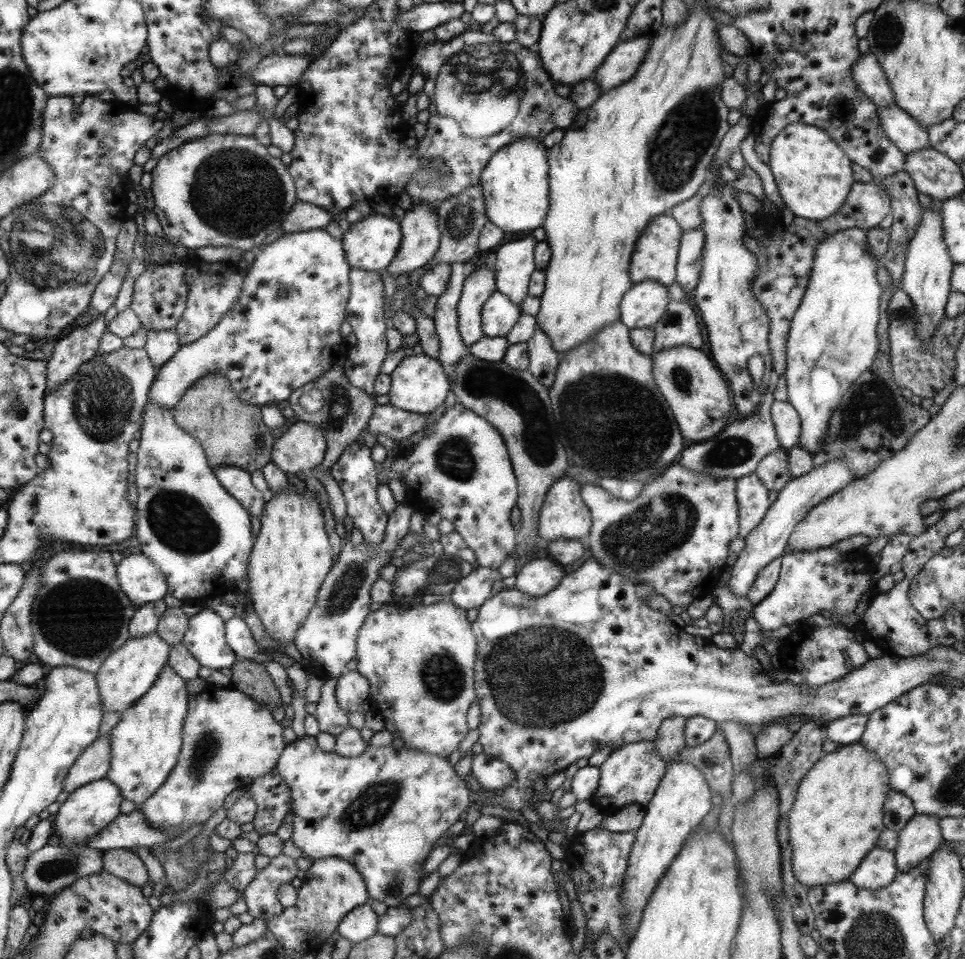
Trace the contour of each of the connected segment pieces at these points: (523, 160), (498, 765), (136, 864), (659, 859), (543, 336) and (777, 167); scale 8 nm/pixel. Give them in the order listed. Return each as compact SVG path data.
M521 138L501 148L490 159L479 178L488 220L506 234L542 227L550 210L549 176L548 149L542 140Z
M482 752L472 757L472 768L469 777L476 789L502 790L514 782L514 771L505 762L492 758Z
M111 848L104 850L106 871L118 876L132 885L142 888L149 884L148 870L135 850L130 848Z
M687 762L668 764L667 772L659 784L654 798L646 808L640 828L635 832L635 844L629 858L630 868L624 886L624 913L628 935L634 937L643 919L644 910L659 881L666 875L668 868L675 863L682 844L693 834L696 826L712 808L712 792L701 770Z
M539 326L536 327L534 334L526 342L529 346L530 359L528 369L548 389L554 385L562 355L555 351L550 337L547 336L546 332L542 332Z
M792 123L775 136L771 144L771 159L767 162L772 171L778 193L785 207L795 217L821 221L834 216L846 202L854 184L852 161L846 158L842 146L825 130L816 125Z

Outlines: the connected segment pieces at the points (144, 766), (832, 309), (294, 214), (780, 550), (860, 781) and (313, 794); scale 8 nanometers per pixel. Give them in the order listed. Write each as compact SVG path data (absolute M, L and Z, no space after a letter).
M167 666L155 682L155 686L123 713L120 723L112 730L113 765L108 779L119 784L123 789L124 796L130 802L135 802L138 808L167 782L168 775L171 774L179 760L183 746L183 724L186 722L189 698L184 679L176 673L176 670Z
M860 227L847 228L843 231L836 231L832 236L825 238L822 243L816 247L815 264L811 272L811 280L807 286L807 294L803 296L802 302L799 304L798 310L795 312L791 322L791 332L787 336L787 371L785 372L786 383L788 386L788 403L795 408L801 419L800 446L810 452L816 454L827 446L828 425L831 423L831 417L836 411L836 407L843 401L843 397L847 395L847 390L852 387L855 380L864 374L870 367L874 366L875 358L878 354L878 318L882 316L880 296L882 296L882 288L878 281L878 272L880 271L880 259L872 255L868 248L867 231Z
M299 200L299 202L292 207L287 218L283 220L281 229L284 234L325 229L328 223L334 219L336 218L331 216L331 214L326 212L323 208Z
M842 459L824 464L820 469L813 469L808 474L790 479L778 493L777 499L764 516L763 523L745 539L744 550L737 556L737 560L732 566L728 582L730 590L735 595L746 597L755 584L759 572L772 560L780 559L787 553L792 532L795 532L798 525L807 519L812 508L823 503L835 492L842 491L852 480L856 480L855 474L852 473L851 466L848 466L848 461L842 461Z
M852 743L829 752L807 772L799 782L795 801L789 814L789 843L794 848L794 876L800 884L808 887L820 884L832 884L850 880L859 869L863 859L870 854L879 842L879 836L886 830L883 823L886 814L887 794L891 791L890 773L887 765L880 760L876 752L865 745Z
M305 735L284 747L274 770L290 789L294 814L292 842L312 861L330 856L351 861L363 874L371 901L377 900L388 908L403 906L408 896L418 894L422 868L432 848L470 806L470 790L454 768L450 768L448 757L416 748L394 749L392 744L386 747L368 744L362 755L343 757L335 751L324 752L316 737Z

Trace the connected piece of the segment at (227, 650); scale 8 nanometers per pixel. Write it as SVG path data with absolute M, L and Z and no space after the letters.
M202 609L189 618L189 627L181 642L202 667L208 667L211 671L220 671L224 668L232 669L237 662L238 654L227 643L227 638L224 638L224 620L213 609Z

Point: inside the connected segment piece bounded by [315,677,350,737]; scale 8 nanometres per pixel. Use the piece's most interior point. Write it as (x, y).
(332, 719)

